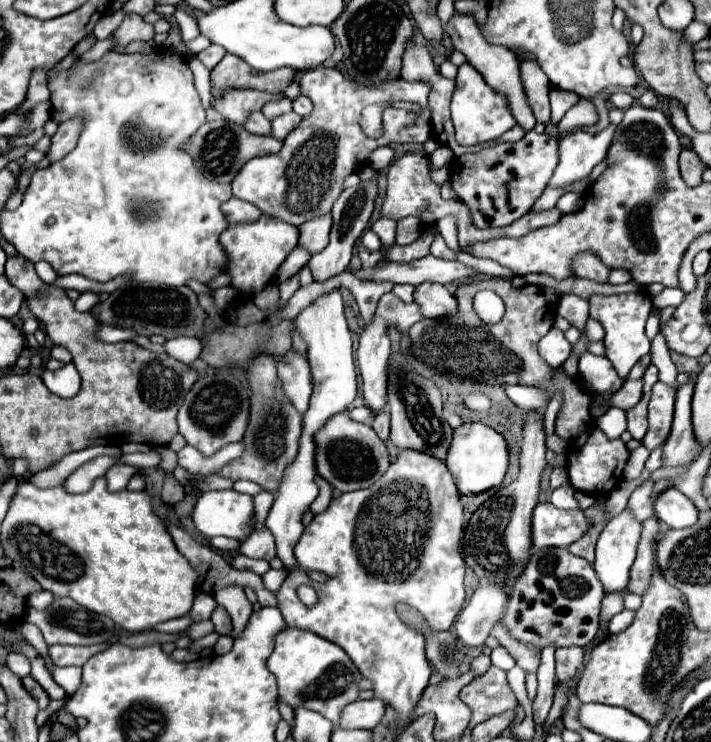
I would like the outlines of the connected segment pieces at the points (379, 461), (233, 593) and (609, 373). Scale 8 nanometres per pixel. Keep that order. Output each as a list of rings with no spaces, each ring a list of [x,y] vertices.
[[[347,413],[329,419],[329,423],[325,423],[325,427],[317,433],[317,473],[341,493],[367,489],[387,471],[389,465],[389,451],[373,427],[351,421]]]
[[[227,587],[227,589],[217,591],[213,597],[231,615],[233,631],[229,633],[229,637],[237,639],[243,633],[243,629],[245,629],[245,625],[247,625],[247,621],[251,617],[251,605],[249,605],[245,593],[241,591],[241,587]]]
[[[589,351],[579,359],[579,375],[589,391],[617,391],[623,385],[609,359],[595,357]]]

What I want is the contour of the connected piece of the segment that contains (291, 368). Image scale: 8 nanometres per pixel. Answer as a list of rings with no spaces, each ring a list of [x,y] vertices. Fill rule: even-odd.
[[[291,349],[279,363],[279,379],[283,383],[285,395],[291,397],[297,411],[305,413],[309,407],[309,397],[313,389],[307,359],[301,357],[295,349]]]

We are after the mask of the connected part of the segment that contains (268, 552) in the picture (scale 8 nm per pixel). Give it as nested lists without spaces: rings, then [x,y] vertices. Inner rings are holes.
[[[263,529],[263,531],[253,531],[239,547],[239,553],[251,557],[251,559],[265,559],[271,561],[275,557],[275,539],[273,535]]]

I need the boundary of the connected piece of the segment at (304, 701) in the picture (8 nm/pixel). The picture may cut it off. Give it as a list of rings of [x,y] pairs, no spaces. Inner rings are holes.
[[[285,627],[275,635],[275,649],[267,659],[267,669],[277,677],[279,701],[297,707],[307,707],[321,713],[333,725],[339,725],[339,717],[345,705],[353,703],[359,695],[361,673],[353,667],[349,655],[335,643],[297,627]]]

